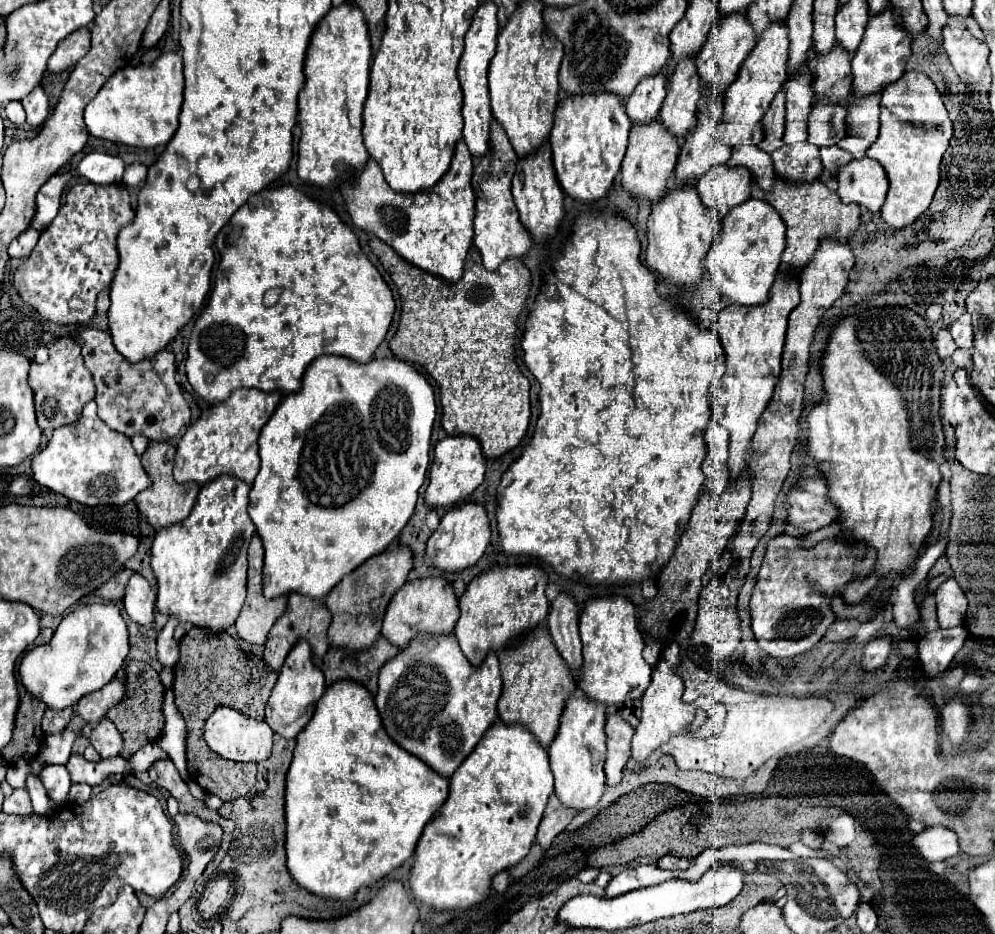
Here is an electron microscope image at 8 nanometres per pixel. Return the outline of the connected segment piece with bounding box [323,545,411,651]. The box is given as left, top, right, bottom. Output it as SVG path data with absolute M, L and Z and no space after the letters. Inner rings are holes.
M391 547L383 555L371 557L359 569L343 577L343 581L325 597L325 607L331 613L329 647L343 647L351 651L365 651L375 645L381 633L381 621L391 597L405 585L411 571L411 551L407 547Z

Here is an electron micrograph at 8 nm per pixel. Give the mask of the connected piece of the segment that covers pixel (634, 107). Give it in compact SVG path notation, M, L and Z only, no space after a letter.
M663 73L647 77L647 81L641 81L637 89L631 93L631 97L625 101L625 109L631 123L645 125L651 123L651 119L659 117L659 109L665 95L667 95L667 79L663 77Z

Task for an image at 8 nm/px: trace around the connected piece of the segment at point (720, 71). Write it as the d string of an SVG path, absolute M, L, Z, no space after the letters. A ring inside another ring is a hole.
M727 17L727 21L721 21L717 29L713 29L707 37L705 47L699 51L695 63L697 63L697 73L701 77L701 83L705 87L717 89L719 93L725 93L727 87L737 79L737 73L755 47L757 37L751 33L751 25L747 25L745 17Z

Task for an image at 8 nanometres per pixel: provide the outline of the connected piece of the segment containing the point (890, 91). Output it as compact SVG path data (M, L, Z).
M907 71L881 93L881 129L867 157L879 161L889 179L887 201L881 209L881 217L889 227L903 229L927 211L939 187L939 163L951 137L953 123L949 111L927 75Z

